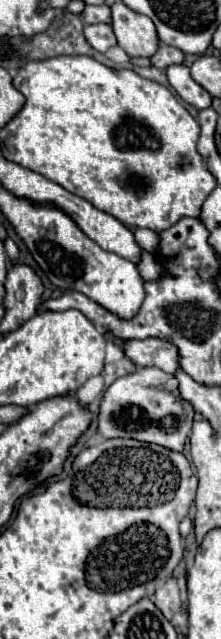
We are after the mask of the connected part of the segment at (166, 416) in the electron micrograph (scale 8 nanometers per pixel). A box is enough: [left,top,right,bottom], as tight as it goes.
[99,368,193,452]

